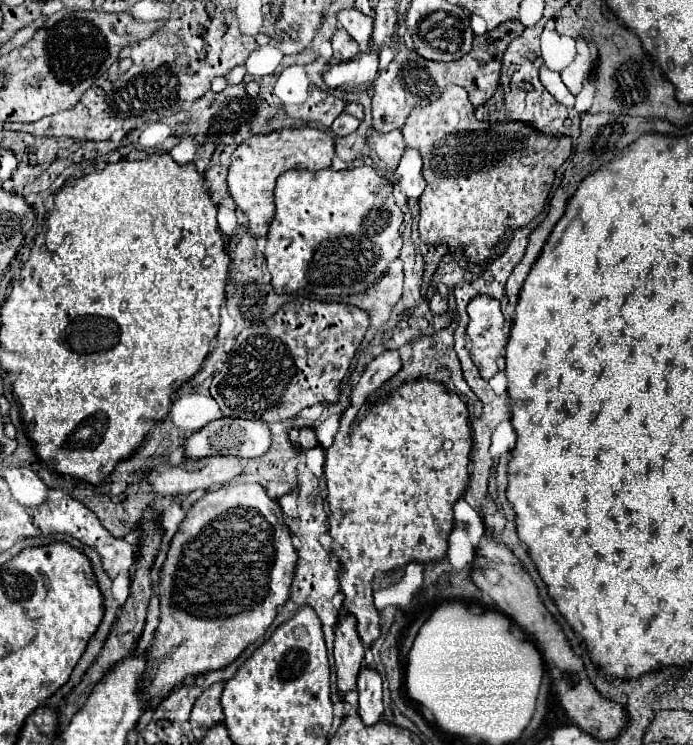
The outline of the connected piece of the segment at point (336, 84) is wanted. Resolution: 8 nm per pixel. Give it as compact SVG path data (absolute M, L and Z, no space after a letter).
M369 51L347 63L329 65L329 69L323 73L323 81L329 89L343 89L343 91L355 91L361 85L369 89L375 77L377 77L377 53Z

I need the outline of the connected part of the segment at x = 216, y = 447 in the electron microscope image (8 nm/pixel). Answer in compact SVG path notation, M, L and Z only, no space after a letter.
M223 417L223 419L217 419L213 423L209 423L201 431L197 431L195 435L191 435L185 441L185 455L193 457L193 459L213 457L213 455L225 455L225 457L231 455L231 457L251 459L251 457L265 455L269 447L271 447L271 429L269 429L269 425L265 421Z

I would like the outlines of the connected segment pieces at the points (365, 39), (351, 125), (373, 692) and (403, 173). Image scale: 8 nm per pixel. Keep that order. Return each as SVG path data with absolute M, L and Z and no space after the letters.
M343 9L337 15L339 25L359 43L359 45L367 45L373 33L373 17L357 11L357 9Z
M341 113L341 115L333 121L331 131L333 131L335 135L349 135L349 133L353 133L357 127L359 127L359 119Z
M363 665L357 677L357 689L359 689L359 715L363 723L365 725L377 723L383 715L383 701L381 701L383 677L375 669Z
M405 149L399 167L395 171L399 187L405 191L409 199L419 199L425 189L425 179L421 175L421 157L415 149Z

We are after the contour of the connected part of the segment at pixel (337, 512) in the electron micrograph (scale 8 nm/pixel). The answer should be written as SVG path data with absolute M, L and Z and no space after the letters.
M411 381L407 385L403 385L401 389L397 389L391 395L391 401L381 403L379 407L373 407L371 413L353 429L351 427L353 421L341 421L339 431L335 435L335 441L329 449L325 449L325 481L327 481L327 503L331 509L331 517L329 517L329 535L333 537L333 553L339 557L343 569L341 569L341 591L345 595L343 601L343 611L349 611L351 615L357 617L357 631L361 635L361 641L365 645L373 643L379 635L381 635L381 621L379 621L379 611L373 605L373 577L377 571L391 571L397 567L403 567L407 563L429 563L429 561L441 561L447 553L447 537L453 529L453 505L465 495L467 491L467 483L469 483L469 463L471 463L471 425L469 425L469 409L463 403L463 399L449 391L445 385L437 383L437 381Z

